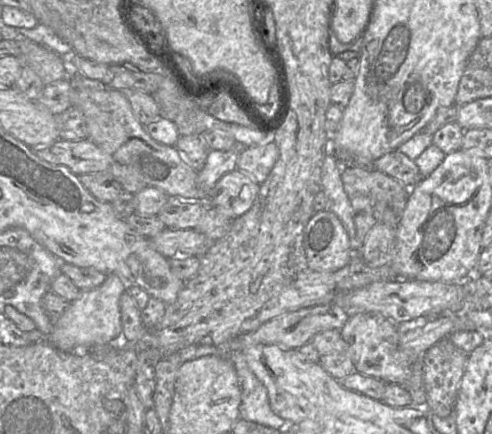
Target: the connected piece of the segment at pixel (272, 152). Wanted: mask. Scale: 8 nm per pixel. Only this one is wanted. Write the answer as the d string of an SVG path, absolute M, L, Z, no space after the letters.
M271 137L264 144L240 147L237 169L262 184L271 173L279 158L279 149Z

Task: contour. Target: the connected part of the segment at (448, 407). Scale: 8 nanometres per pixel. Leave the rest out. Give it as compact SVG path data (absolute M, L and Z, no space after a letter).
M449 339L441 340L424 354L426 408L431 414L445 418L453 413L467 355Z

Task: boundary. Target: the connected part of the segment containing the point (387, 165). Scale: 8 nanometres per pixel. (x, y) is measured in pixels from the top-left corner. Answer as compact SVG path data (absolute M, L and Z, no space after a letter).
M394 150L381 156L380 158L374 160L371 163L371 165L361 165L361 166L366 166L367 168L372 168L381 171L408 187L413 187L423 179L415 161L410 159L408 156L406 156L405 154L403 154L398 150Z

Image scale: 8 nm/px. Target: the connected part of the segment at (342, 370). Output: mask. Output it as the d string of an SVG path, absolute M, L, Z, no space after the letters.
M323 330L315 334L310 342L319 354L319 364L334 379L340 382L355 371L348 344L340 330Z

